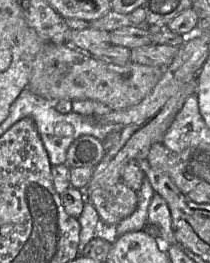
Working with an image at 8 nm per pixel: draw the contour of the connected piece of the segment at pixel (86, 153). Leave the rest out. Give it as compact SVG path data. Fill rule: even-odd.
M90 135L81 136L70 145L66 164L69 168L95 167L102 161L105 153L103 142Z

